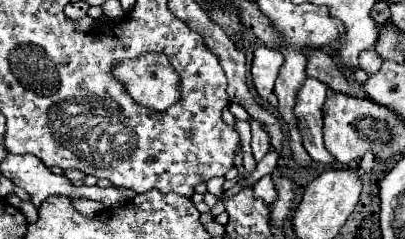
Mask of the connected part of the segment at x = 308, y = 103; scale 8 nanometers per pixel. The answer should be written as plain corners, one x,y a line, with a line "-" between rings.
306,78
298,92
298,104
294,108
298,118
298,128
302,132
304,148
314,162
320,164
334,164
334,156
324,148
322,142
322,106
326,100
326,84
320,80

